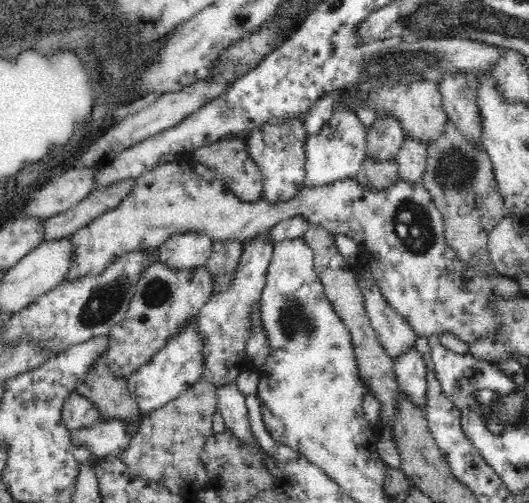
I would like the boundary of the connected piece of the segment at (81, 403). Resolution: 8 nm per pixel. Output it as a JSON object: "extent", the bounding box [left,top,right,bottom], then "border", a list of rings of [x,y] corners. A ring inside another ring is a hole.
{"extent":[62,392,101,430],"border":[[[76,392],[67,396],[62,407],[62,420],[68,430],[80,430],[101,421],[100,411],[85,396]]]}

